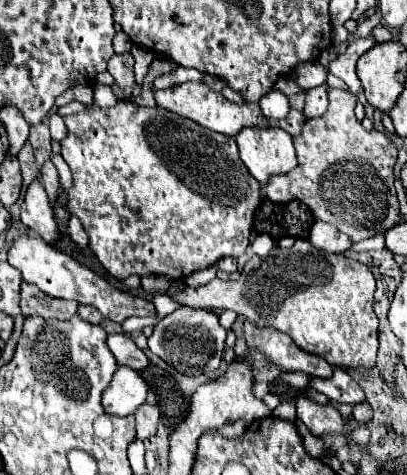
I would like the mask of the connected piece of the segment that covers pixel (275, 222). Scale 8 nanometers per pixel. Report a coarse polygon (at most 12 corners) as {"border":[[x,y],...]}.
{"border":[[302,202],[258,204],[254,230],[274,242],[308,238],[312,212]]}

